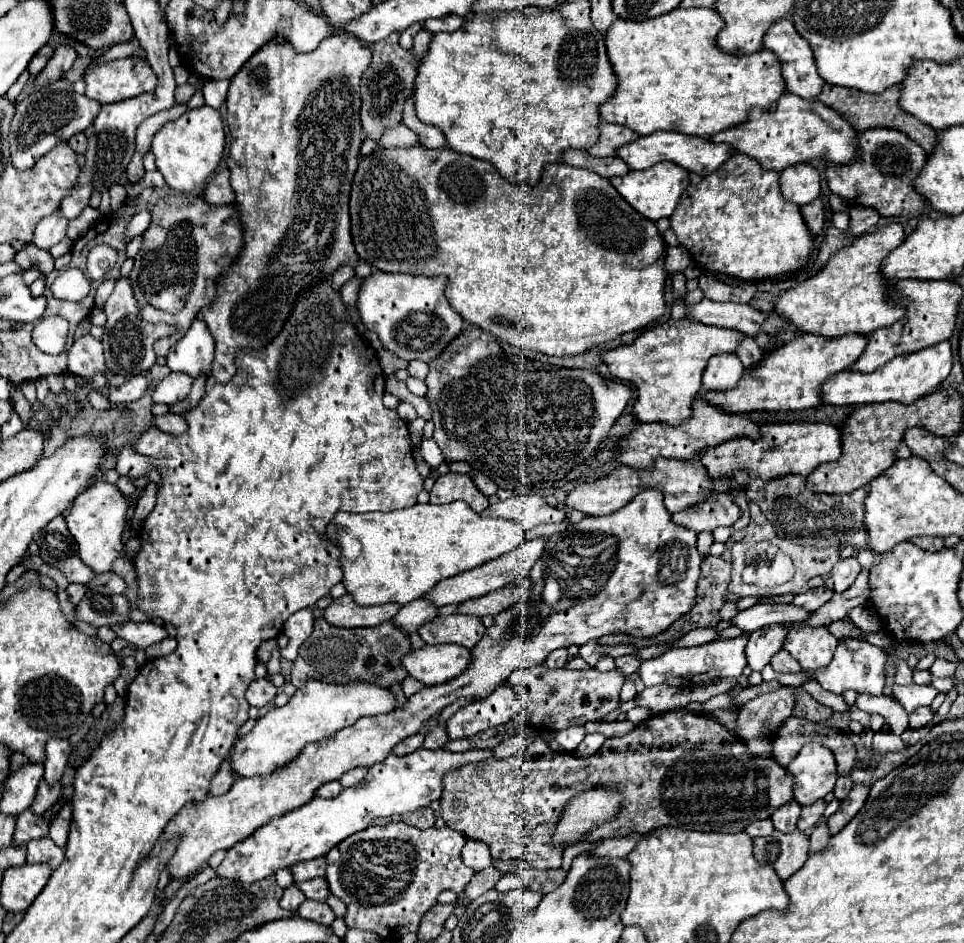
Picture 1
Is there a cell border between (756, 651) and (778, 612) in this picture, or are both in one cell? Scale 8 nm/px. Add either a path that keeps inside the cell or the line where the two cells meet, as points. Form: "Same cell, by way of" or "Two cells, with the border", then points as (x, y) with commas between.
Two cells, with the border (748, 634), (752, 633), (753, 631), (756, 631), (757, 629), (761, 629), (761, 627), (767, 625), (785, 624), (788, 626)

